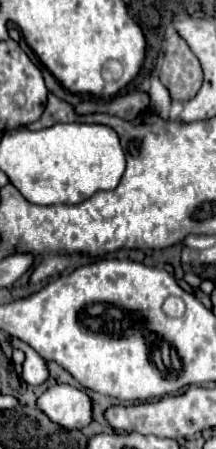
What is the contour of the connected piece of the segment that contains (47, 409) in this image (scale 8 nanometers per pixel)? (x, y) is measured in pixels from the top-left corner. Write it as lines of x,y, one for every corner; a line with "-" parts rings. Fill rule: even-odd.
52,385
38,397
38,409
64,429
82,429
92,421
92,401
72,385

